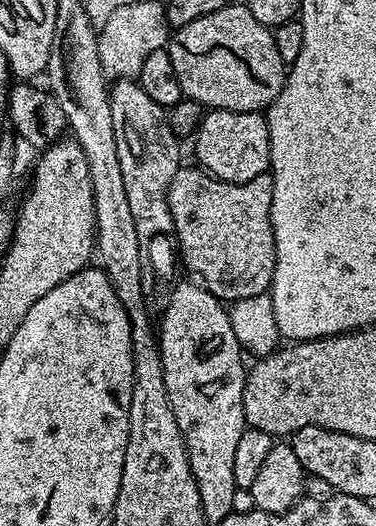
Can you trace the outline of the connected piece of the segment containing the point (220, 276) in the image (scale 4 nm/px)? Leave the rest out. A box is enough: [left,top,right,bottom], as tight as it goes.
[168,165,276,304]

